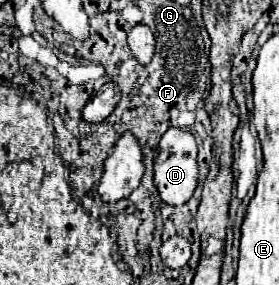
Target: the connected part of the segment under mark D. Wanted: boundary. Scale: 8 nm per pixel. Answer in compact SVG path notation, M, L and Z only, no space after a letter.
M168 128L158 144L156 158L154 158L154 186L160 198L170 206L180 206L192 198L196 180L198 180L198 164L196 164L194 136L182 128Z

